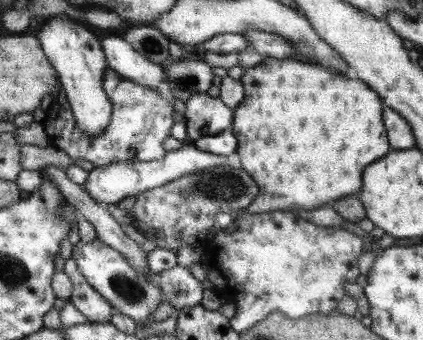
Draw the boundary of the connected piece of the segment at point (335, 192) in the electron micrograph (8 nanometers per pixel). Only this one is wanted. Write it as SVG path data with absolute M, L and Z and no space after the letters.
M264 57L257 65L246 66L243 76L240 78L244 87L244 98L241 104L235 110L235 124L232 132L237 138L238 156L240 157L240 168L249 173L259 185L259 194L251 204L245 209L245 212L264 213L269 211L289 211L299 207L301 209L313 209L326 206L327 203L343 199L347 195L359 194L361 188L361 176L363 168L379 158L387 155L389 152L389 143L387 142L388 130L383 126L384 109L381 104L379 94L369 88L365 81L359 79L345 78L345 75L331 71L321 64L305 62L302 59L277 59Z

